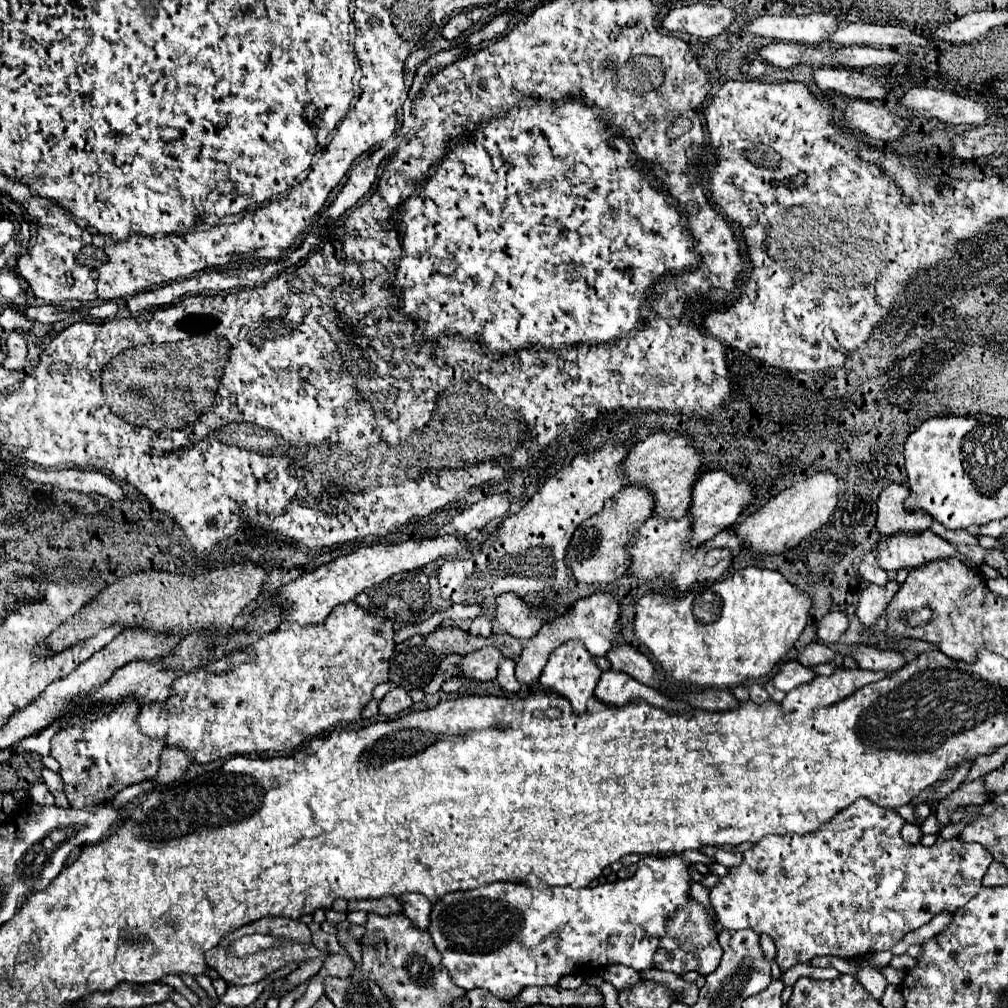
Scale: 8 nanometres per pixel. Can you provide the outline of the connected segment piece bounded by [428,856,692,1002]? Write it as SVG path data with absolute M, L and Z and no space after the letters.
M642 856L638 862L638 870L632 878L626 880L616 880L616 882L608 882L608 884L598 884L594 888L548 888L548 890L532 890L524 884L510 884L510 882L498 882L498 884L488 884L482 888L474 888L468 892L452 892L446 894L444 898L440 898L430 914L430 928L428 932L432 934L436 948L442 954L442 962L448 968L448 972L452 974L454 982L464 988L464 990L472 990L472 988L482 988L482 990L490 990L496 998L504 1000L504 1002L512 1002L518 998L518 994L526 988L526 986L556 986L558 980L566 974L582 974L582 972L592 972L598 970L598 966L610 966L610 964L624 964L630 966L638 972L650 970L654 968L654 952L658 950L658 940L660 936L664 936L666 932L666 924L670 920L670 916L684 906L690 900L690 868L692 864L686 862L682 856L668 856L668 858L656 858L656 856Z

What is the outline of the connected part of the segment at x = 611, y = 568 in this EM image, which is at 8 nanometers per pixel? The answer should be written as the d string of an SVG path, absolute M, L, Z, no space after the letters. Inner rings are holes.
M626 486L616 496L612 496L598 514L594 514L592 518L588 518L588 520L584 520L580 524L580 528L574 532L574 536L570 540L570 546L568 546L568 562L570 562L570 570L572 570L574 578L578 582L584 582L584 584L602 586L602 584L614 582L616 578L624 576L626 570L628 570L628 556L624 554L624 546L628 542L632 542L632 538L636 538L640 524L650 514L652 514L652 494L648 490L644 490L642 486Z

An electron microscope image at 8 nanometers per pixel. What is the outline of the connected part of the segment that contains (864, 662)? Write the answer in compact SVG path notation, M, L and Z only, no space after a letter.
M852 646L852 656L858 662L860 668L866 670L884 670L886 674L892 674L894 670L902 668L906 664L904 656L894 650L876 650L870 646Z

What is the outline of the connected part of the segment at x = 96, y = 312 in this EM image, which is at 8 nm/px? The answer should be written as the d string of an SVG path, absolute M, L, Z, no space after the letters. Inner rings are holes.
M112 301L104 302L103 304L92 307L88 310L88 315L94 319L111 319L118 311L118 305Z

